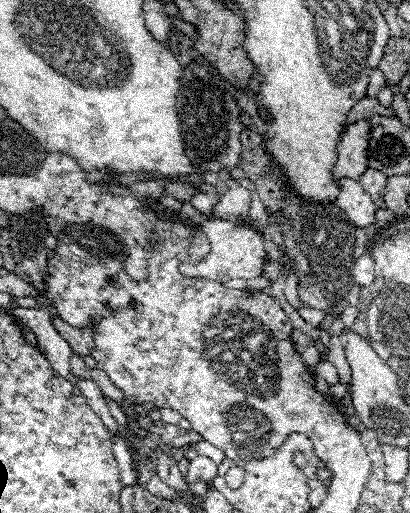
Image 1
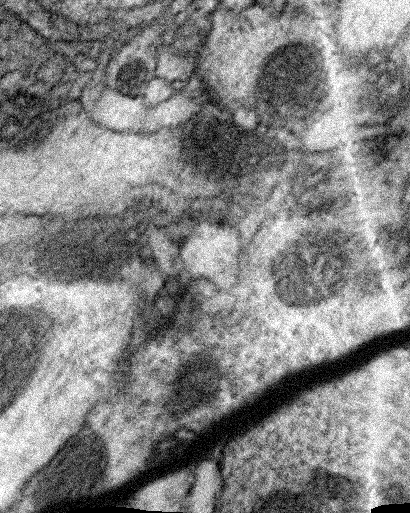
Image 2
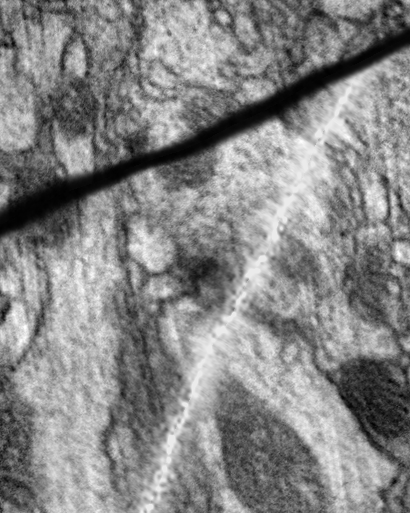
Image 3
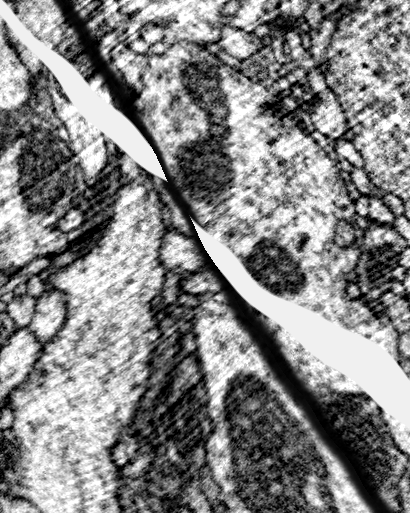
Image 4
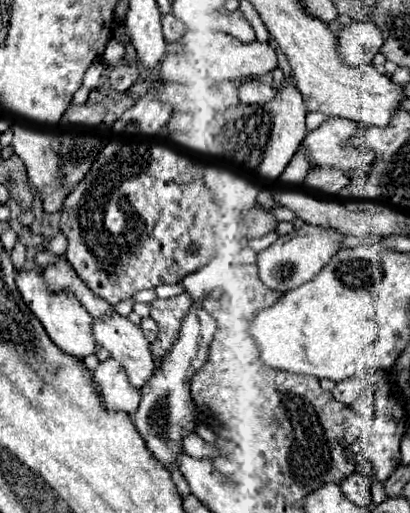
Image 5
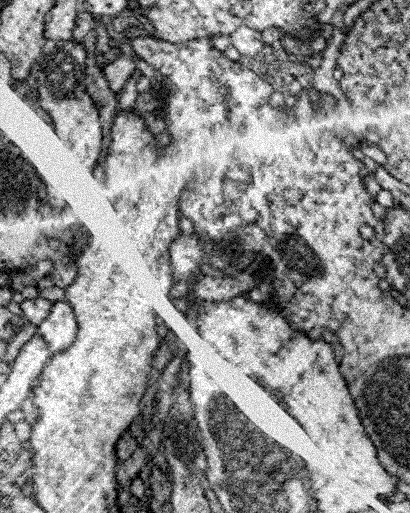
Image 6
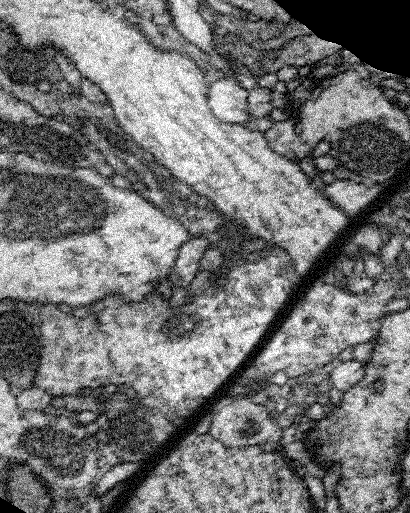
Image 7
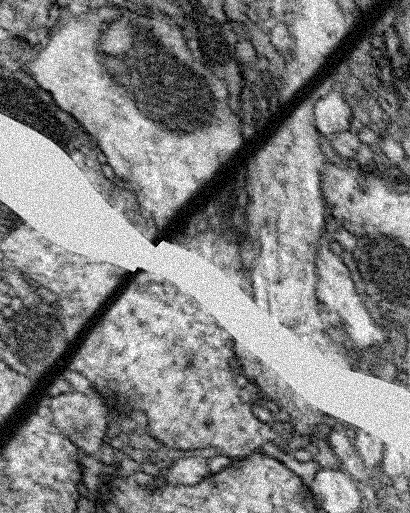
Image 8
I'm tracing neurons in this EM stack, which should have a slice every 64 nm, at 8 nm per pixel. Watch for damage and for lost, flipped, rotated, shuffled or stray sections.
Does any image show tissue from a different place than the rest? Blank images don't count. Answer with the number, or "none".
5

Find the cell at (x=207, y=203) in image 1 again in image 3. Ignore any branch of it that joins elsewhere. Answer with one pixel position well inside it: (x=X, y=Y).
(x=285, y=458)

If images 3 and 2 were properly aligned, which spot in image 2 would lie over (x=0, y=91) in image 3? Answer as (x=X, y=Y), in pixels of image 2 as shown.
(x=385, y=6)

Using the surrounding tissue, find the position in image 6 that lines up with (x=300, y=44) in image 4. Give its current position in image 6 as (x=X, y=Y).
(x=310, y=43)

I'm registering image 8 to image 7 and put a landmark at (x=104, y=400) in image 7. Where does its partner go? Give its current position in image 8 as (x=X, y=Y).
(x=31, y=292)

